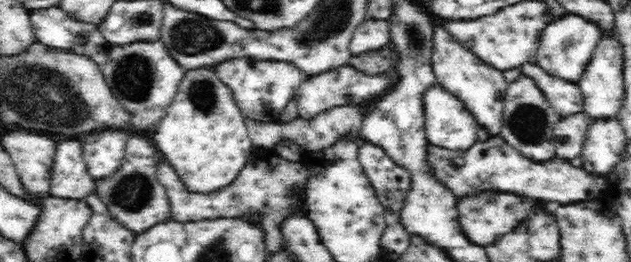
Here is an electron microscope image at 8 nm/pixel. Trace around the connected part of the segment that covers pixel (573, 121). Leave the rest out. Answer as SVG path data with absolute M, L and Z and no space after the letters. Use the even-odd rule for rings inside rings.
M583 112L575 114L571 118L562 119L554 129L557 137L556 146L559 146L559 152L556 154L565 156L565 158L577 158L582 153L586 139L585 132L587 132L591 122L593 120L589 116L585 116Z

